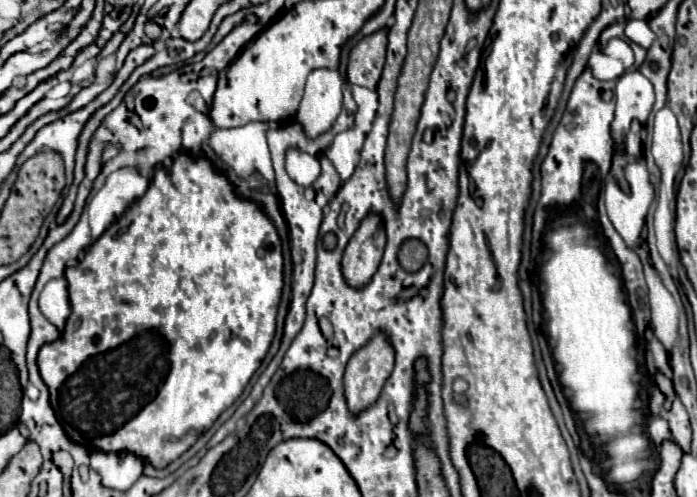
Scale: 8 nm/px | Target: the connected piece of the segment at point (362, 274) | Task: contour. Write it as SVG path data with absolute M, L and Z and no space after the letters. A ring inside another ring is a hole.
M370 214L354 232L342 254L342 274L352 288L364 288L372 280L380 266L384 244L382 220Z

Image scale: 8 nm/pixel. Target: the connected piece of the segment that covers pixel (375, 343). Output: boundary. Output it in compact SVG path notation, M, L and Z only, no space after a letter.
M376 334L366 346L362 346L360 350L354 352L354 356L350 358L350 362L346 366L346 374L344 374L344 394L346 394L348 410L354 416L358 416L362 410L370 408L378 400L382 386L388 380L392 368L394 368L394 350L386 342L384 334Z

